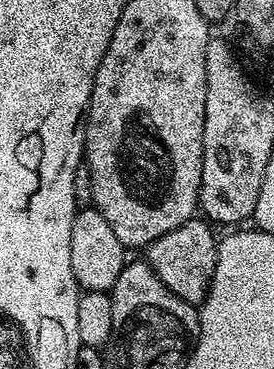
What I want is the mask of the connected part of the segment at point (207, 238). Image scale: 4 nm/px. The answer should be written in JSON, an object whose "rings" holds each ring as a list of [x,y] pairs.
{"rings":[[[194,217],[179,225],[179,229],[163,233],[163,237],[159,237],[147,248],[148,265],[157,274],[159,281],[163,281],[163,285],[167,285],[171,293],[194,305],[204,303],[217,268],[219,239],[216,234],[213,236],[212,229],[214,230],[204,218]]]}

